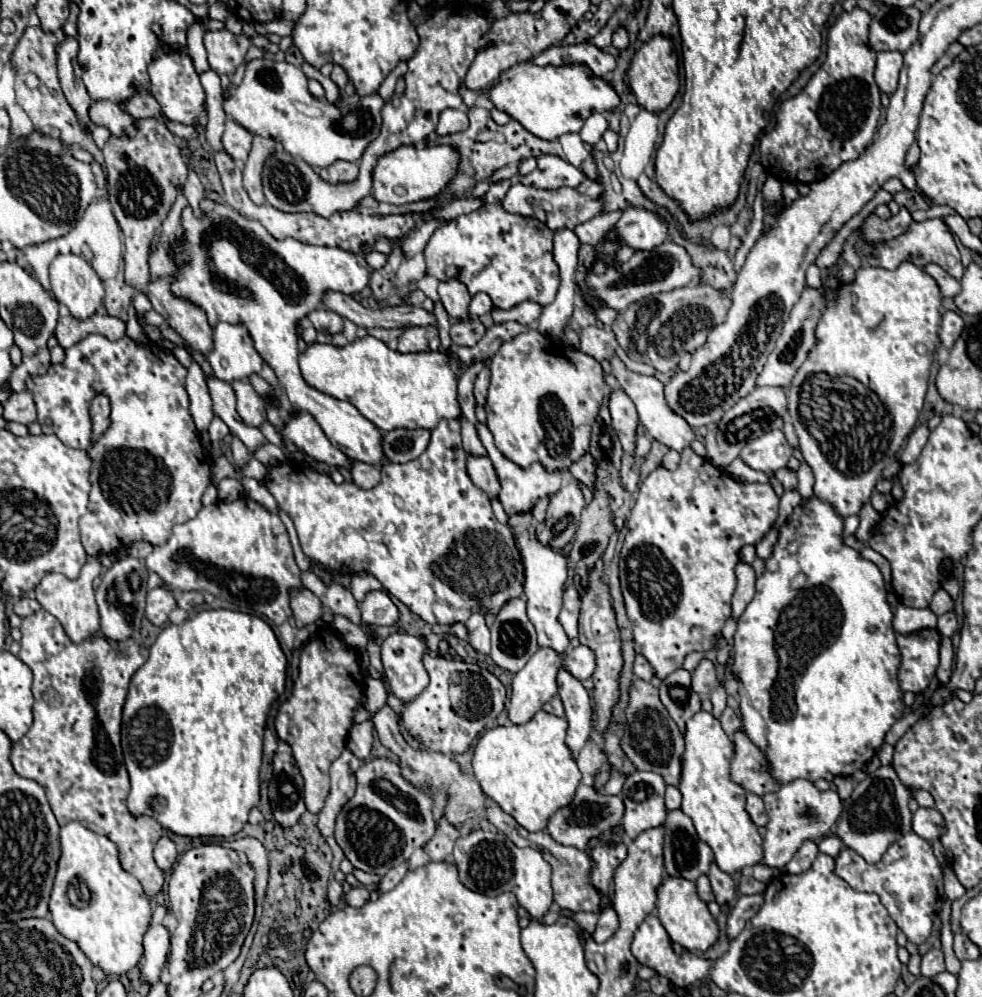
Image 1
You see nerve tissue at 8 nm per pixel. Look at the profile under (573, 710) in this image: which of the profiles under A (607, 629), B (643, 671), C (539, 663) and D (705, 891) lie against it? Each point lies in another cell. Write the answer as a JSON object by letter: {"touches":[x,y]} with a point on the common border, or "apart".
{"A":{"touches":[591,701]},"B":"apart","C":{"touches":[556,681]},"D":"apart"}

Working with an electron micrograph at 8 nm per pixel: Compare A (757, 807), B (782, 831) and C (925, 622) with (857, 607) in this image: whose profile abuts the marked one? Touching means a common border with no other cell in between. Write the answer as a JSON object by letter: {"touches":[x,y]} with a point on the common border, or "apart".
{"A":"apart","B":{"touches":[798,778]},"C":{"touches":[892,623]}}

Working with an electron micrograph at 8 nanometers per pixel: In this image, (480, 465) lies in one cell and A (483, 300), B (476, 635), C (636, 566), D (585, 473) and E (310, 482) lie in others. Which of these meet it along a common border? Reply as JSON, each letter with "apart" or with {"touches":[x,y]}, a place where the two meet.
{"A":"apart","B":"apart","C":"apart","D":"apart","E":{"touches":[472,480]}}

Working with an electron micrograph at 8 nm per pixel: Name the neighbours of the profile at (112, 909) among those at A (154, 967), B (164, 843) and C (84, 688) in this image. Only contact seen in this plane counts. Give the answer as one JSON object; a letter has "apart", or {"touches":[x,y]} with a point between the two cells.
{"A":{"touches":[144,935]},"B":"apart","C":{"touches":[119,851]}}

